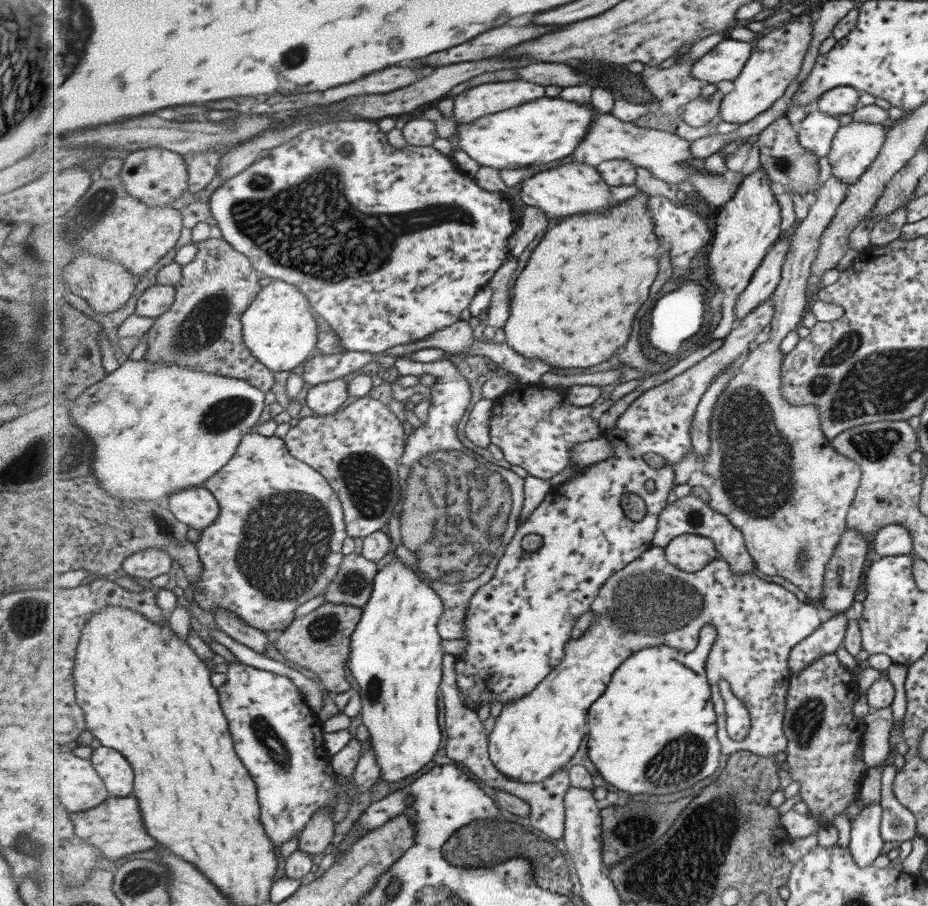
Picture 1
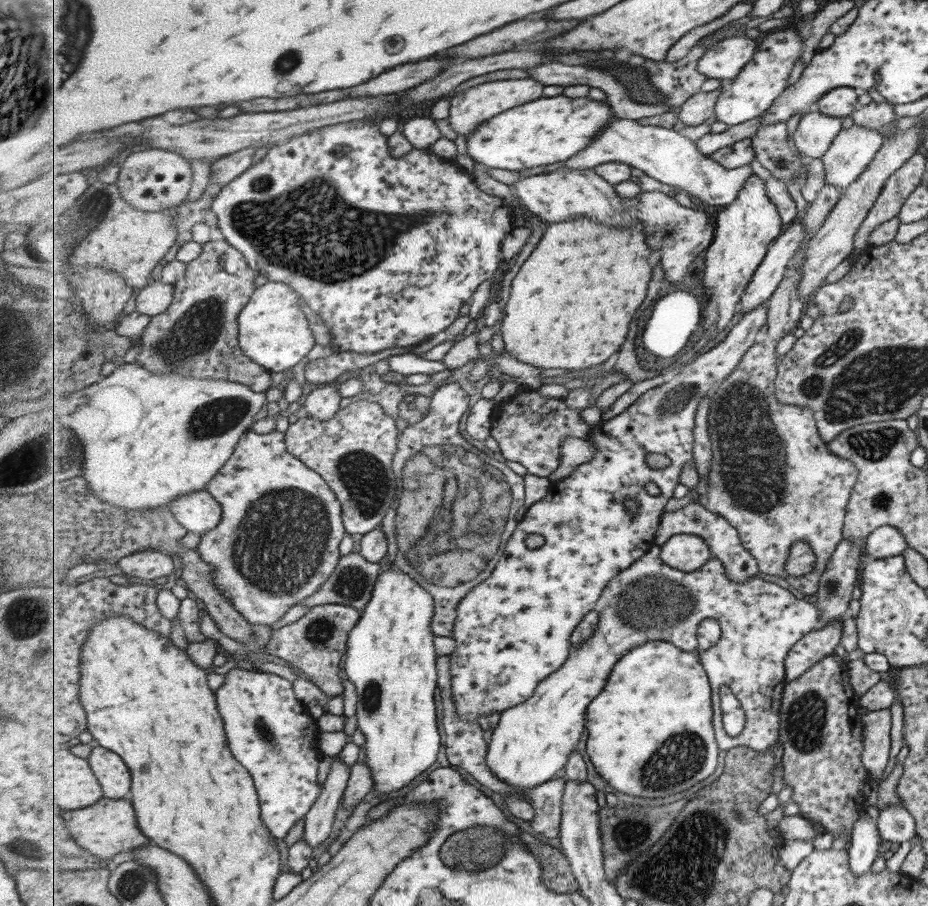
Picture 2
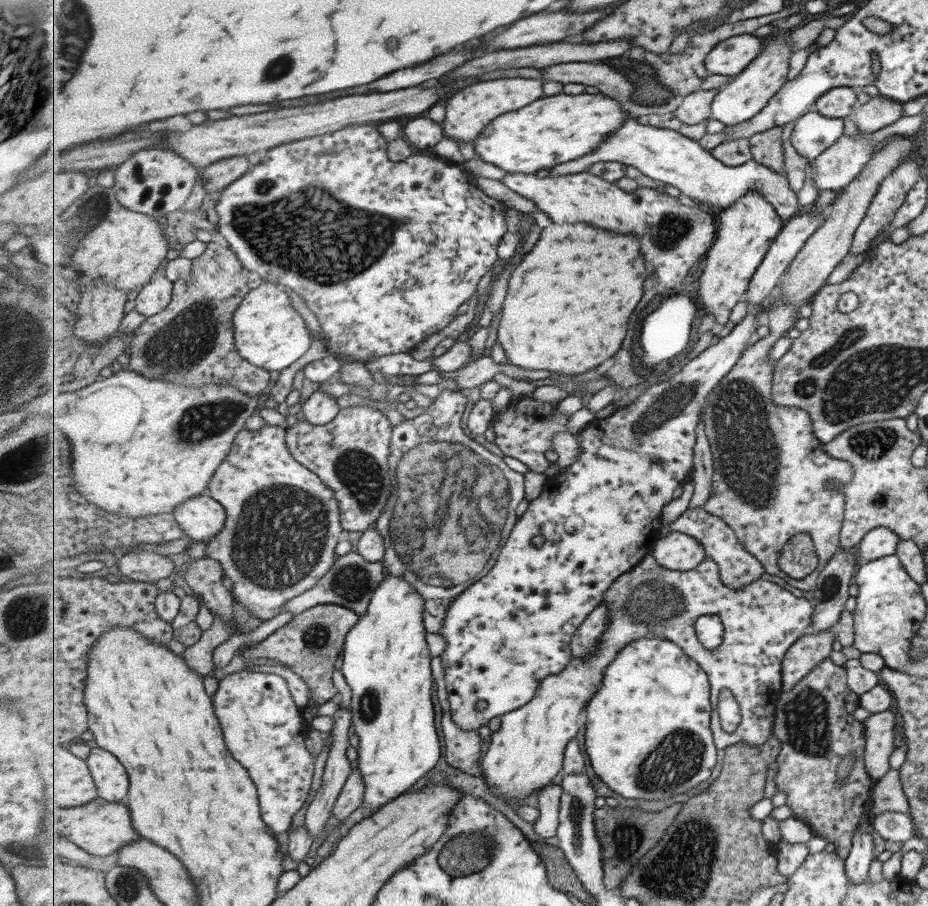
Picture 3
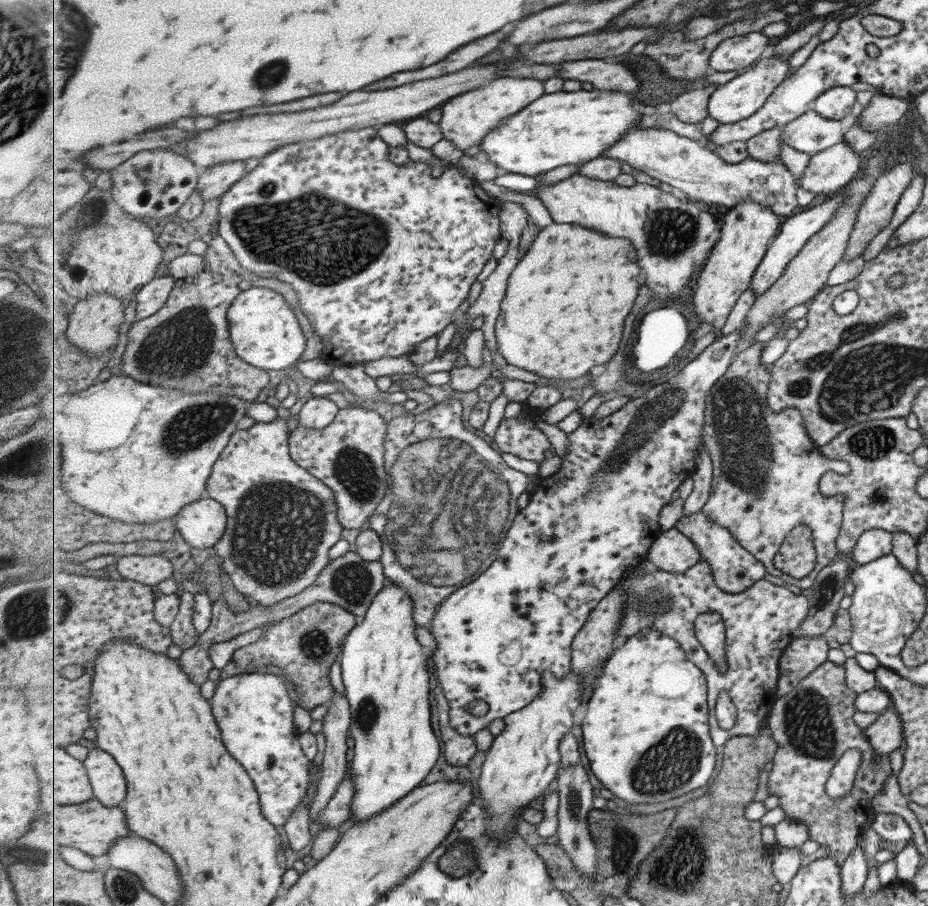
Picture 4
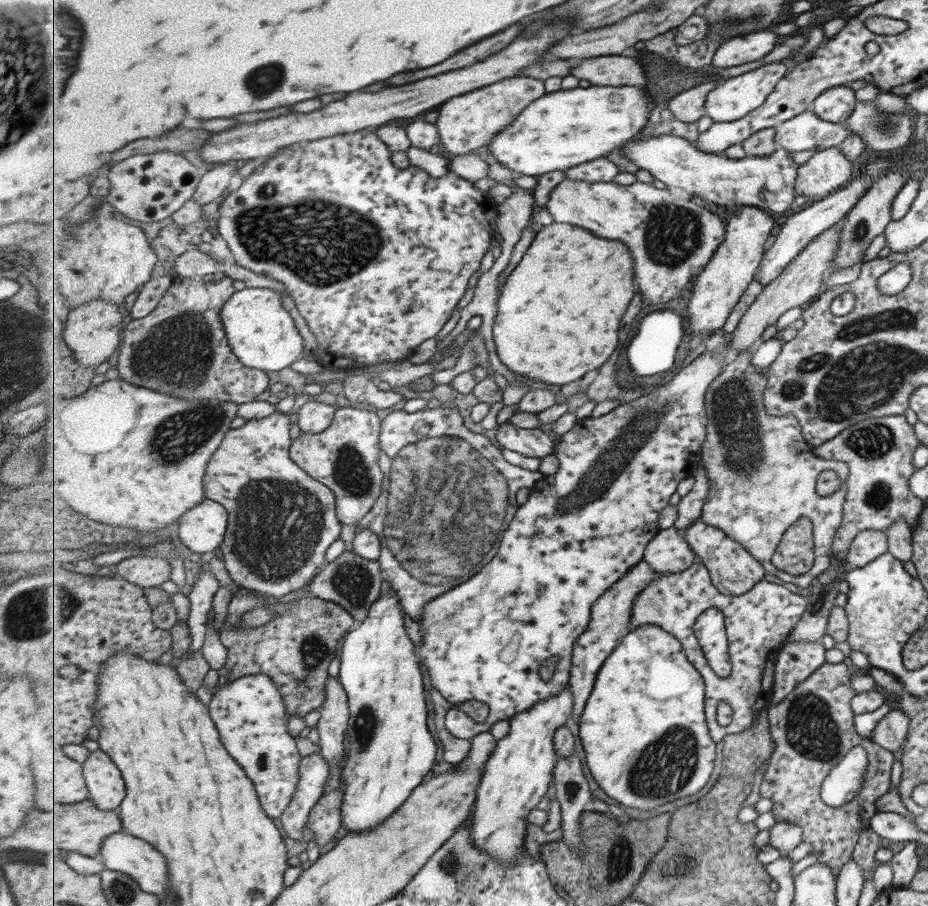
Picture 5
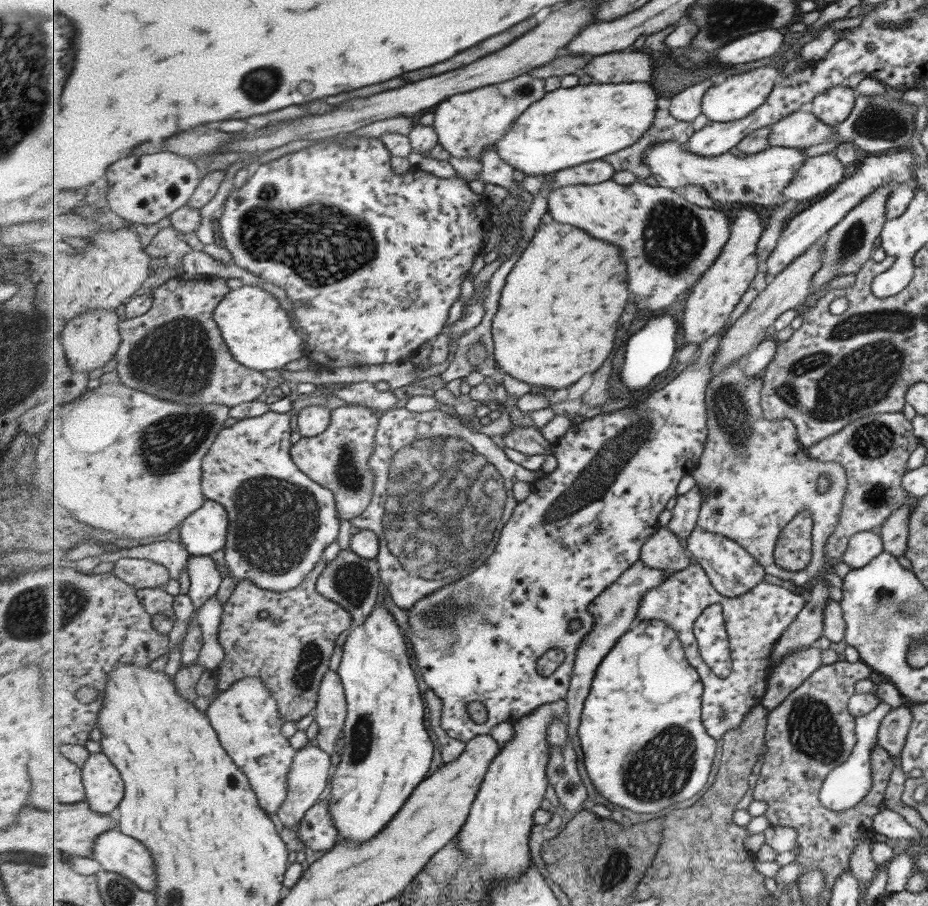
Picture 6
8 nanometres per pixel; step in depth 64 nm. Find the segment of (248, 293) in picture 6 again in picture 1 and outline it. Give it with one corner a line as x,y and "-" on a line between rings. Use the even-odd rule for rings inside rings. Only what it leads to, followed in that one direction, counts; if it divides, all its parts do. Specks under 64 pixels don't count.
274,279
262,289
243,317
243,331
247,347
271,371
292,371
310,360
317,352
319,324
315,310
307,296
293,283

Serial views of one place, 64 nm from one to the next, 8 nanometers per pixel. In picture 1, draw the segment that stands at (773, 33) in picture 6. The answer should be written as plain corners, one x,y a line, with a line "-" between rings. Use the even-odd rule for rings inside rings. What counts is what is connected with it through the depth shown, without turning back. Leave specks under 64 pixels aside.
729,37
695,61
691,74
705,84
718,86
721,82
734,82
750,60
753,50
749,42

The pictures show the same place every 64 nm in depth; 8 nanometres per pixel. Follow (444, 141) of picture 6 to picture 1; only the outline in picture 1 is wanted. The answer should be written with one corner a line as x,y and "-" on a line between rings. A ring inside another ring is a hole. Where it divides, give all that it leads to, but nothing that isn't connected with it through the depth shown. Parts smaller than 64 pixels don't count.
513,80
513,82
491,82
475,86
454,98
455,122
471,123
485,114
501,112
511,106
527,104
535,98
545,96
545,86

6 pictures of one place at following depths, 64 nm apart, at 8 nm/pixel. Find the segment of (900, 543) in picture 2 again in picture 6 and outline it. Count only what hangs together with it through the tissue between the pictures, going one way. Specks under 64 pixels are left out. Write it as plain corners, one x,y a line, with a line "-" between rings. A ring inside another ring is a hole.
862,531
850,537
846,552
840,561
853,569
861,568
883,551
878,532

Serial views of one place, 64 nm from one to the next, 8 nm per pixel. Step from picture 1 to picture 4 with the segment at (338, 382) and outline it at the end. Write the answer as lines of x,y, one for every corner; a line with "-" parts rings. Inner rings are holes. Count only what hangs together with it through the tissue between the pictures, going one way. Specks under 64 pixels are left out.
313,397
299,409
299,422
306,428
321,430
335,421
339,411
339,406
333,400
328,400
327,397

